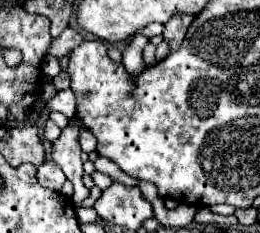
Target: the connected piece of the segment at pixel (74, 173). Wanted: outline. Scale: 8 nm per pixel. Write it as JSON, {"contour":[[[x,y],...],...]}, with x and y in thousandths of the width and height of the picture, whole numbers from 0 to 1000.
{"contour":[[[254,541],[231,575],[231,592],[215,592],[200,609],[200,652],[192,678],[238,721],[238,738],[254,747],[254,764],[285,790],[285,841],[277,867],[292,884],[315,876],[315,858],[346,833],[338,807],[323,807],[315,790],[315,687],[308,687],[308,627],[300,627],[300,541]]]}

